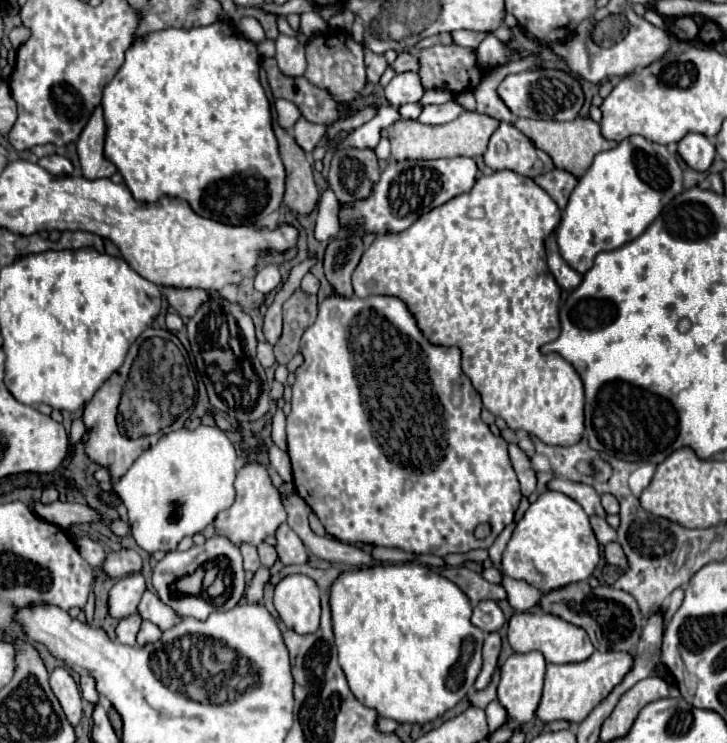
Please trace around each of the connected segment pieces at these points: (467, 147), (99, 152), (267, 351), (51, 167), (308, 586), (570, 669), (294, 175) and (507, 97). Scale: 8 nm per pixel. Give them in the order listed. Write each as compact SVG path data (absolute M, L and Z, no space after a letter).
M462 111L454 121L446 125L422 125L418 121L396 121L390 125L388 139L392 143L392 159L440 159L440 157L478 157L484 155L488 147L488 139L496 131L498 121L482 115L482 113L470 113Z
M96 107L86 129L82 131L76 143L82 175L86 179L104 179L116 173L116 165L104 157L104 137L106 137L104 115L102 115L102 109Z
M258 343L258 359L260 359L260 363L262 363L264 367L272 367L272 365L276 363L270 343Z
M50 155L50 157L42 157L40 161L40 167L44 167L48 173L52 175L70 175L72 173L72 163L62 157L62 155Z
M288 575L274 589L274 607L288 629L314 633L320 623L320 589L308 575Z
M594 651L586 661L580 663L564 663L564 665L554 665L550 663L546 667L546 683L544 683L544 693L542 701L538 705L538 719L544 723L564 719L570 721L572 725L578 725L586 719L586 715L622 681L622 677L632 669L632 655L622 653L622 651Z
M274 113L274 133L278 139L280 159L286 167L284 205L292 213L306 217L314 211L314 207L320 199L318 189L314 185L314 177L312 177L312 165L306 161L306 155L296 145L294 137L276 123L276 113Z
M530 69L522 73L508 75L498 85L498 97L516 117L528 119L554 119L554 121L572 121L578 117L584 95L576 77L558 69Z

